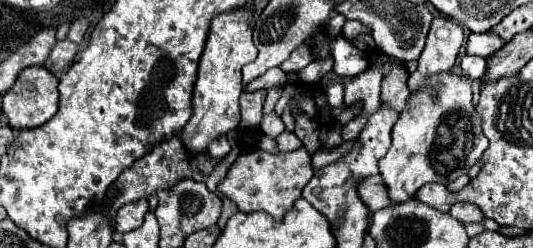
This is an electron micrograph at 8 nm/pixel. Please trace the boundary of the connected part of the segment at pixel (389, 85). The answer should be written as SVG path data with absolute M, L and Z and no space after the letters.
M397 63L395 69L391 69L387 73L387 77L383 77L383 83L381 83L381 97L387 101L387 103L393 103L393 109L395 111L403 111L405 107L405 101L409 97L409 87L407 87L407 69Z

